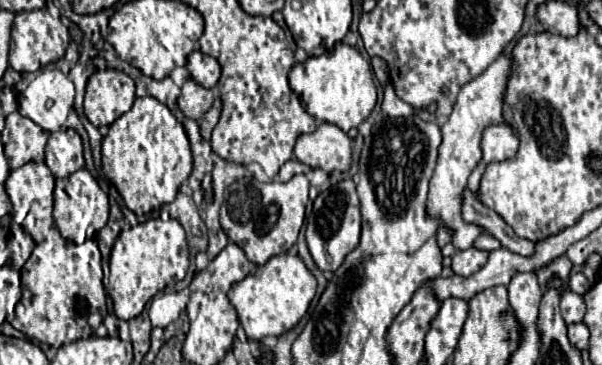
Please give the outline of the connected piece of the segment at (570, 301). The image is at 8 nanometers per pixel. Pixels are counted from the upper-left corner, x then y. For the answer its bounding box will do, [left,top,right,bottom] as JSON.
[561,290,585,324]

